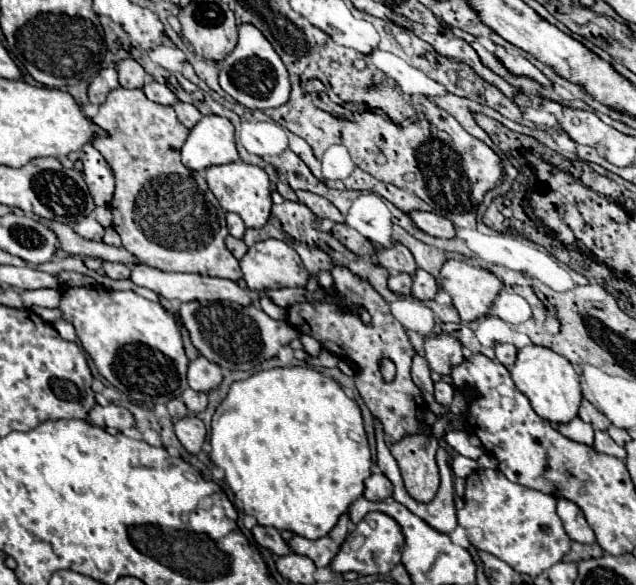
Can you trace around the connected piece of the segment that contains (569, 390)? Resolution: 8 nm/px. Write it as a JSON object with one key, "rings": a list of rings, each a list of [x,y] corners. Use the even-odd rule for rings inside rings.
{"rings":[[[530,344],[522,350],[518,350],[518,358],[516,358],[514,366],[510,368],[510,374],[512,374],[516,388],[524,396],[528,396],[528,400],[538,416],[560,424],[560,422],[570,422],[578,414],[578,406],[582,400],[580,376],[576,374],[572,364],[564,356],[556,354],[554,350],[536,346],[536,344]]]}

